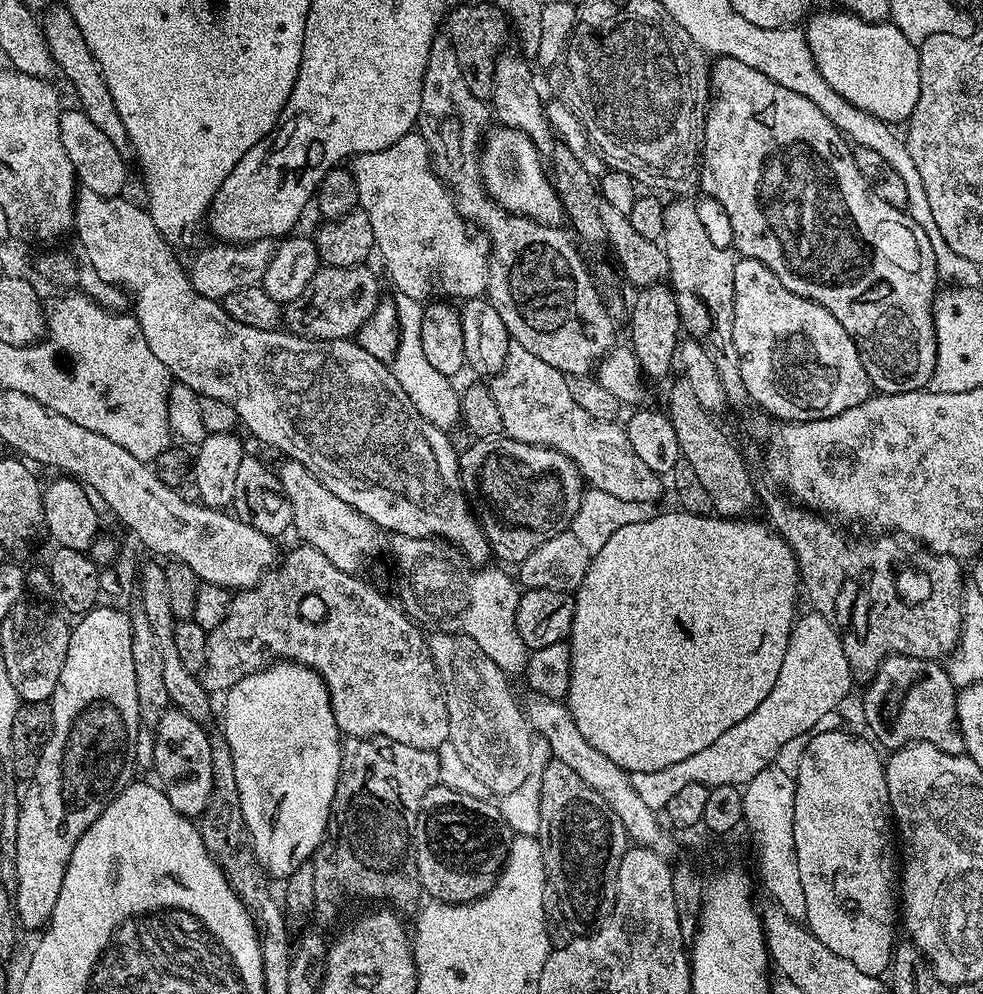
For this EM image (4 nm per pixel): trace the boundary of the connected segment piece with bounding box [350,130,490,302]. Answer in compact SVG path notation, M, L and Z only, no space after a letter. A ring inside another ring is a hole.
M419 131L407 132L398 138L398 142L394 142L394 146L386 146L386 150L355 157L351 161L350 171L358 190L359 211L370 218L376 248L384 251L384 264L400 296L409 296L421 302L432 302L437 298L463 302L475 300L487 293L489 245L483 239L472 241L468 233L469 225L461 218L456 203L452 201L452 193L436 177L432 156Z

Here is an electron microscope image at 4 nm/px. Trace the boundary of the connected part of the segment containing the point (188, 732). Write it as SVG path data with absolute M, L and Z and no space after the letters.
M177 708L165 712L154 730L158 742L152 750L154 768L171 805L189 818L203 814L209 806L213 788L212 754L207 729Z

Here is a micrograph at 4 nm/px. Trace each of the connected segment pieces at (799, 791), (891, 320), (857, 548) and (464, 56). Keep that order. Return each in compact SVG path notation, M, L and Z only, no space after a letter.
M837 730L835 732L816 732L807 741L809 744L805 746L804 753L800 756L800 765L794 768L796 781L794 850L798 854L798 875L802 877L802 891L806 893L806 927L808 931L814 933L818 942L822 942L822 946L830 946L830 950L834 950L834 954L838 954L838 958L846 958L846 962L858 966L858 970L862 970L862 974L883 977L889 971L892 962L894 941L897 939L897 937L895 938L896 928L898 932L898 860L892 857L894 821L888 807L888 791L884 773L885 761L882 756L880 760L879 754L881 755L881 753L878 751L877 745L865 740L859 740L856 736L847 736L844 730Z
M720 58L711 65L710 92L712 97L704 118L702 172L708 175L709 194L720 203L728 219L728 228L732 231L731 247L741 257L762 262L762 266L774 273L778 282L786 286L786 290L830 310L830 314L838 318L842 330L850 334L854 346L858 346L862 366L866 366L868 383L877 393L918 392L927 389L931 385L936 365L936 327L932 306L938 291L935 251L930 238L915 224L914 218L908 216L905 209L890 206L890 202L878 198L862 170L858 170L858 162L854 162L852 149L844 133L837 130L834 122L830 122L830 118L826 118L826 114L822 114L822 110L810 102L810 98L786 90L786 86L774 82L774 78L766 78L766 74L746 66L746 62L738 62L738 58Z
M768 492L765 496L763 493L762 496L762 508L764 504L764 512L768 515L766 523L790 546L800 567L803 595L808 595L811 611L822 614L822 618L840 633L846 662L857 681L871 680L887 656L935 661L951 656L960 643L960 631L964 625L966 568L960 565L963 563L957 557L937 556L923 546L912 546L907 552L905 541L892 534L877 535L880 536L877 540L847 540L843 527L776 492Z
M462 2L457 8L451 9L446 16L446 35L452 40L454 54L458 54L458 67L462 70L462 78L466 78L466 86L470 86L480 100L487 101L494 90L494 66L501 56L504 39L509 39L510 25L505 9L496 4L468 4Z

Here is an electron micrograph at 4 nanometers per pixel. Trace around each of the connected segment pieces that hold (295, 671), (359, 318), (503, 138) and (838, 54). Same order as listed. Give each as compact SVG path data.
M273 662L248 673L227 691L223 708L222 731L233 755L234 773L244 824L248 829L250 847L265 873L287 878L305 867L324 842L332 803L340 781L342 733L332 713L328 687L318 672L305 664Z
M322 266L314 278L310 278L310 286L306 286L306 290L302 290L294 302L283 305L282 324L292 335L307 340L347 340L355 337L361 326L368 322L381 299L380 280L368 266Z
M493 127L482 141L480 173L484 179L484 188L488 191L488 197L499 208L513 212L515 216L537 220L539 224L556 226L565 219L563 202L560 201L556 185L546 171L545 161L525 132L520 132L516 128Z
M831 10L832 12L813 11L806 20L810 53L814 62L822 74L822 78L829 83L834 91L858 110L866 110L870 115L884 120L891 126L901 122L907 122L910 114L914 114L914 106L918 106L918 90L920 89L920 49L911 44L891 22L877 22L875 20L863 20L854 14L843 10Z

